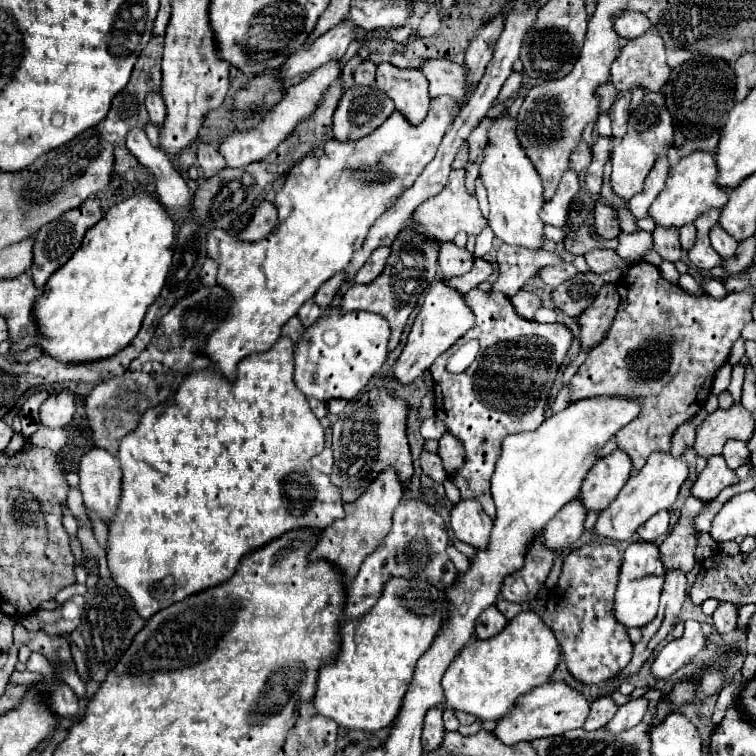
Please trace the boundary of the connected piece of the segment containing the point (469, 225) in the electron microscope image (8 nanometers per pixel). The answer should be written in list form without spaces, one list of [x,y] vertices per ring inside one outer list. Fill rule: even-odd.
[[[463,168],[461,170],[453,170],[449,174],[449,182],[447,186],[437,194],[433,196],[431,200],[425,200],[413,214],[413,218],[417,220],[417,232],[427,236],[427,238],[435,238],[435,240],[453,240],[459,232],[465,232],[469,236],[479,236],[479,232],[483,232],[483,228],[487,226],[487,220],[483,216],[483,212],[479,210],[479,204],[477,204],[477,198],[475,194],[467,192],[465,188],[465,174]]]

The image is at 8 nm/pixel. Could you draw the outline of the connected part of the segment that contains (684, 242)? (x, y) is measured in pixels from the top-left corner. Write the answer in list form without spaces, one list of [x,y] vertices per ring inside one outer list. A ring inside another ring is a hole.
[[[687,224],[687,226],[681,228],[681,246],[683,246],[683,250],[689,250],[695,244],[695,234],[697,234],[697,230],[695,230],[693,224]]]

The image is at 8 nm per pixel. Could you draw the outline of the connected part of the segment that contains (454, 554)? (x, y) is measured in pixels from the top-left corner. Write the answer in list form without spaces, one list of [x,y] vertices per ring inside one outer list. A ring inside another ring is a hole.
[[[448,546],[447,553],[459,573],[463,574],[469,570],[470,562],[468,558],[461,554],[454,546]]]

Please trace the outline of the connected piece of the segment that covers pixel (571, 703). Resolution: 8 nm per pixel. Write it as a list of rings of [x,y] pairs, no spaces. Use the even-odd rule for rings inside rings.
[[[549,680],[547,684],[531,690],[527,696],[523,696],[517,702],[517,708],[509,716],[499,720],[499,724],[495,728],[495,736],[505,744],[517,744],[521,740],[529,742],[535,738],[559,736],[567,730],[583,726],[583,722],[589,714],[589,704],[591,702],[587,700],[587,696],[581,694],[579,690],[571,688],[569,684],[565,684],[561,680]]]

